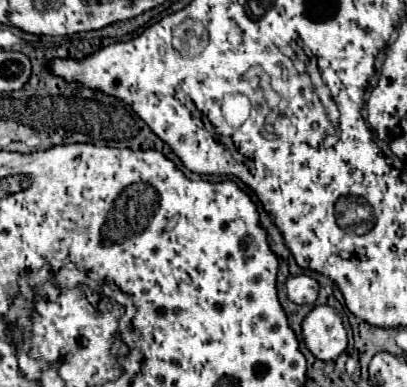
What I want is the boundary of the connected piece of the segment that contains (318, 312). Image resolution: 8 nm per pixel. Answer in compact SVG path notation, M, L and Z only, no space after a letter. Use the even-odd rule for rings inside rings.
M315 306L303 320L303 336L307 348L321 360L335 360L347 348L347 330L333 306Z

